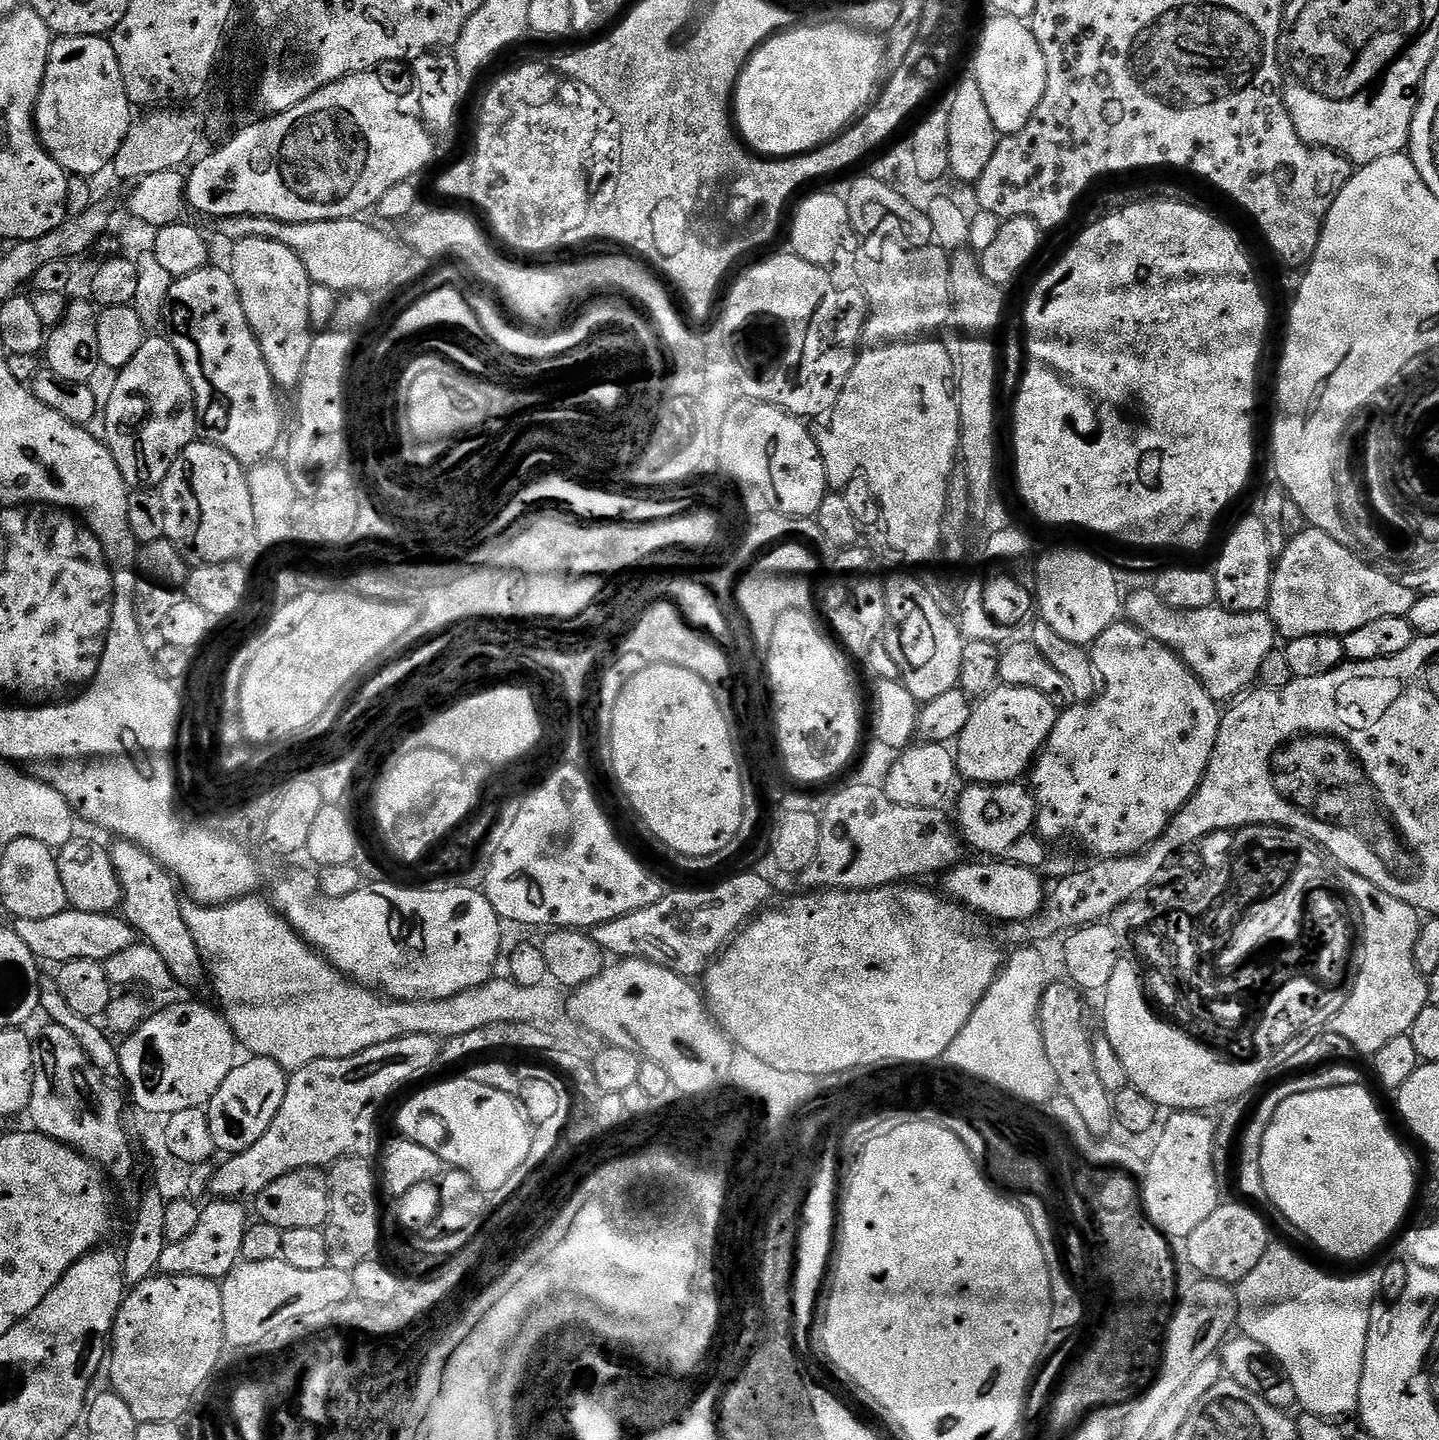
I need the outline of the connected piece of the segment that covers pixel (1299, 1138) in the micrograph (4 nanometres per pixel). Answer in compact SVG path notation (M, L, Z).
M1363 1083L1347 1084L1337 1088L1310 1090L1306 1094L1294 1094L1294 1098L1286 1098L1286 1102L1282 1102L1278 1110L1274 1110L1274 1118L1270 1118L1270 1126L1266 1126L1266 1138L1262 1138L1262 1182L1266 1182L1267 1199L1274 1206L1278 1206L1278 1210L1282 1210L1282 1214L1286 1214L1286 1218L1290 1218L1290 1222L1294 1222L1294 1226L1302 1230L1302 1234L1306 1234L1311 1247L1321 1248L1326 1255L1337 1256L1340 1260L1360 1260L1363 1256L1370 1255L1375 1248L1382 1247L1384 1243L1387 1245L1401 1231L1405 1223L1404 1215L1407 1214L1408 1207L1410 1207L1409 1212L1413 1207L1412 1195L1415 1192L1417 1195L1418 1192L1416 1172L1412 1169L1411 1158L1404 1153L1403 1146L1396 1141L1395 1134L1388 1129L1388 1124L1384 1121L1375 1098L1364 1087Z

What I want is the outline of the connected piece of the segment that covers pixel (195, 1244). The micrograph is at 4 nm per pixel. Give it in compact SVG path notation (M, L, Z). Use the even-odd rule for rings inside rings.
M219 1198L209 1199L209 1204L206 1203L200 1209L200 1217L198 1218L198 1226L188 1235L186 1238L182 1238L182 1242L177 1244L169 1244L166 1246L166 1250L162 1250L162 1259L158 1261L158 1269L165 1276L197 1276L198 1278L206 1278L207 1280L214 1280L217 1282L223 1281L224 1277L229 1276L230 1273L236 1269L237 1264L241 1263L242 1252L242 1240L244 1232L247 1231L250 1225L250 1218L248 1218L248 1212L243 1207L245 1206L239 1200L222 1200Z

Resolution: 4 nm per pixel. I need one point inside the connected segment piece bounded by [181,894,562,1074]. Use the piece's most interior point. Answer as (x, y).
(283, 1000)

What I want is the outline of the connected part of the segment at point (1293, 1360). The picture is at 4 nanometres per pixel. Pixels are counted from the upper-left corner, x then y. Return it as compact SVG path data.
M1269 1247L1262 1262L1258 1262L1258 1266L1254 1266L1236 1288L1239 1331L1266 1346L1268 1353L1284 1367L1290 1382L1294 1382L1296 1404L1305 1413L1323 1418L1351 1417L1358 1409L1358 1390L1362 1386L1366 1334L1370 1330L1376 1283L1370 1274L1348 1276L1345 1280L1340 1276L1327 1276L1302 1257L1295 1256L1291 1247L1283 1247Z

